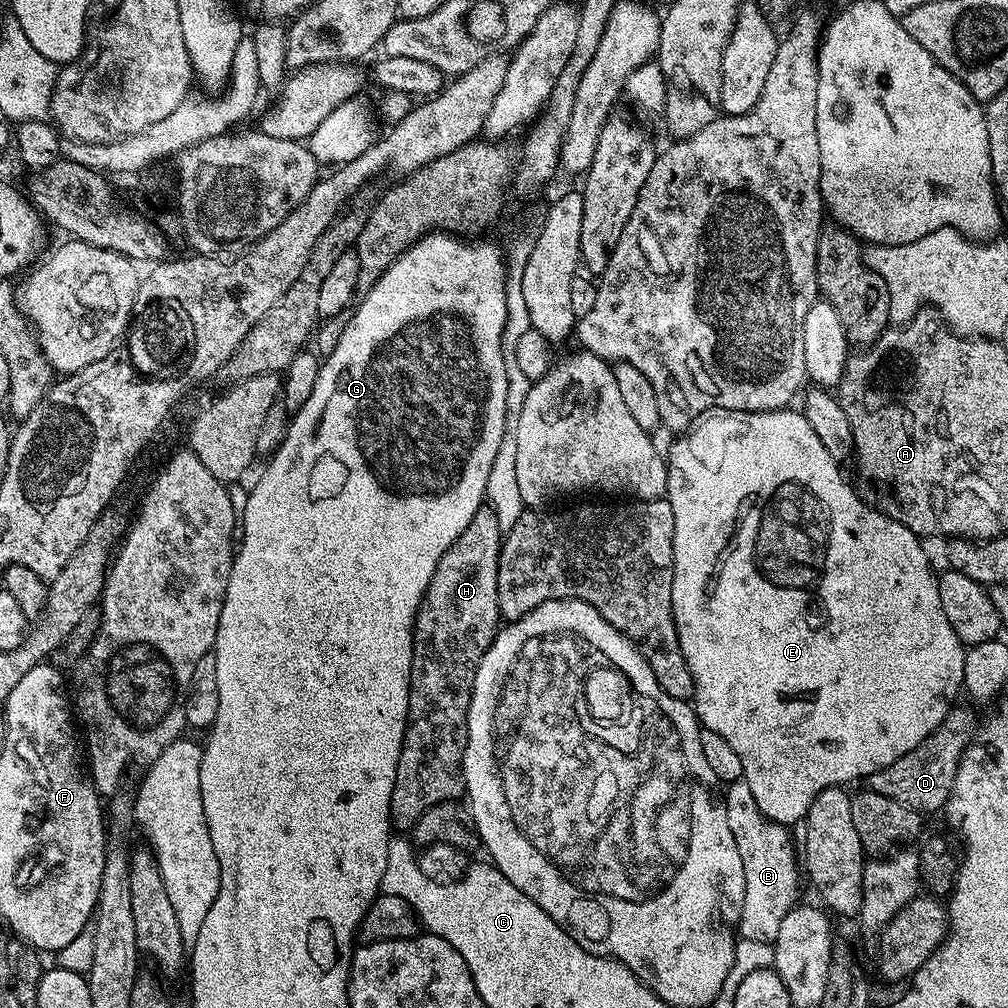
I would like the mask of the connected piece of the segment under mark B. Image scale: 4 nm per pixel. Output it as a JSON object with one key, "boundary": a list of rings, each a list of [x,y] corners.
{"boundary":[[[744,779],[727,785],[725,792],[728,793],[723,793],[722,803],[734,834],[734,843],[738,846],[738,854],[742,854],[742,870],[746,874],[746,898],[742,902],[738,932],[752,944],[772,946],[778,938],[782,918],[786,918],[788,911],[797,903],[800,880],[802,884],[798,852],[792,849],[789,829],[766,819],[762,810],[758,810],[754,794],[750,794],[750,786]]]}

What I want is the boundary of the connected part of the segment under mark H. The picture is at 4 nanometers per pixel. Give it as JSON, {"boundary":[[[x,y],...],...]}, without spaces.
{"boundary":[[[482,506],[478,514],[474,514],[470,526],[466,526],[466,530],[462,530],[450,550],[442,554],[434,570],[434,578],[430,578],[430,586],[416,611],[416,625],[412,628],[408,725],[398,758],[394,794],[390,798],[392,823],[397,829],[411,830],[416,827],[418,818],[422,818],[422,814],[430,810],[430,806],[456,802],[465,795],[464,743],[468,733],[472,683],[482,654],[492,645],[492,639],[502,624],[502,601],[498,598],[498,558],[501,543],[502,530],[498,526],[495,512],[491,507]]]}

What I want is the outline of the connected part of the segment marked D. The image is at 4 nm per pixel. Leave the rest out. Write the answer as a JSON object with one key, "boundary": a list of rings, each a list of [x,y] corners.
{"boundary":[[[960,707],[951,708],[947,718],[921,744],[914,746],[910,754],[902,754],[898,762],[890,762],[890,766],[867,777],[867,787],[878,794],[886,794],[886,798],[894,798],[894,802],[902,802],[902,806],[921,814],[936,812],[939,808],[941,811],[952,793],[962,754],[978,731],[975,714],[968,708]]]}

